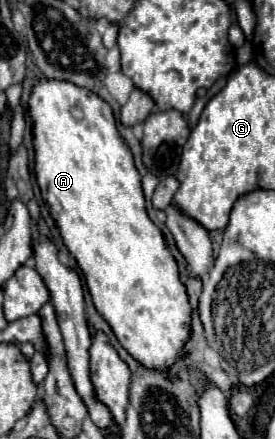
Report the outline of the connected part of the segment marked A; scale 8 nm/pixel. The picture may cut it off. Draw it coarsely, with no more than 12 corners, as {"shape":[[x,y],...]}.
{"shape":[[41,81],[35,175],[117,341],[185,355],[191,305],[111,107]]}

